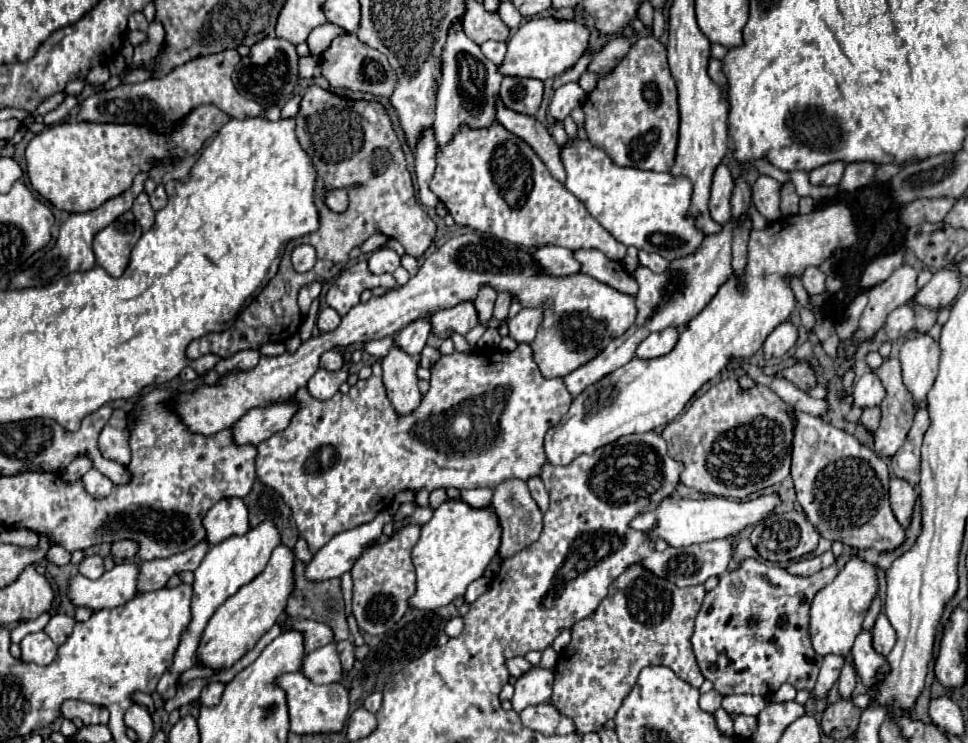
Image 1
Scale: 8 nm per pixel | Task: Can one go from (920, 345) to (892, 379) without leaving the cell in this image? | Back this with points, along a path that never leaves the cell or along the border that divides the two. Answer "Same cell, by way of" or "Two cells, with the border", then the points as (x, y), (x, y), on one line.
Two cells, with the border (897, 356), (901, 361), (901, 368), (903, 369), (903, 384), (905, 384), (907, 390), (911, 393), (911, 396), (913, 397), (913, 404), (916, 409)

